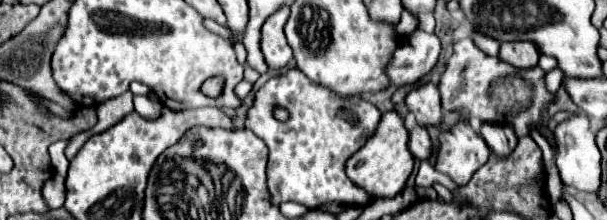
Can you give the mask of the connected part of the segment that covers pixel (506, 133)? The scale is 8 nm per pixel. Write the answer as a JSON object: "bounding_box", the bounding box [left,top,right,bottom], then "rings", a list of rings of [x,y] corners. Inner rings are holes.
{"bounding_box":[480,123,518,157],"rings":[[[484,123],[480,133],[482,133],[482,139],[488,141],[488,147],[492,149],[492,153],[496,153],[500,157],[508,157],[508,153],[512,153],[516,149],[518,139],[516,139],[512,127]]]}

